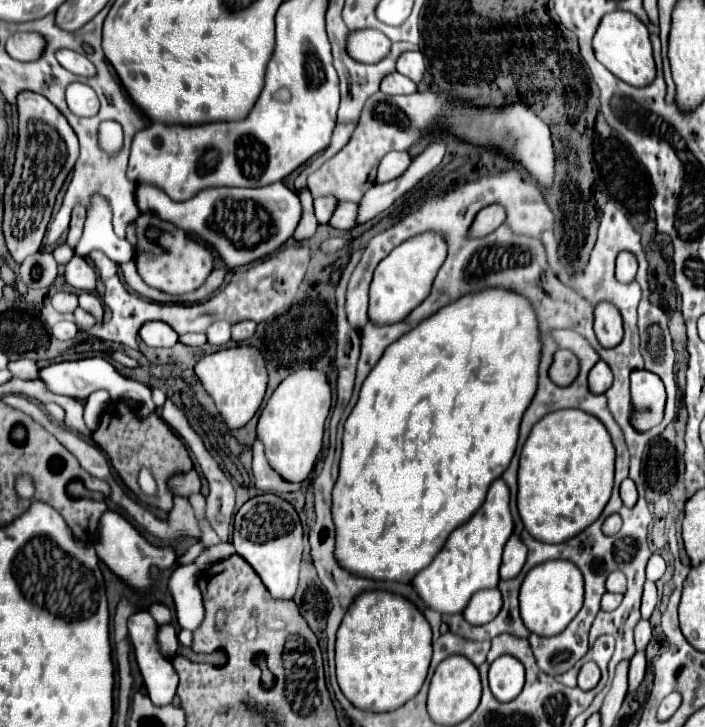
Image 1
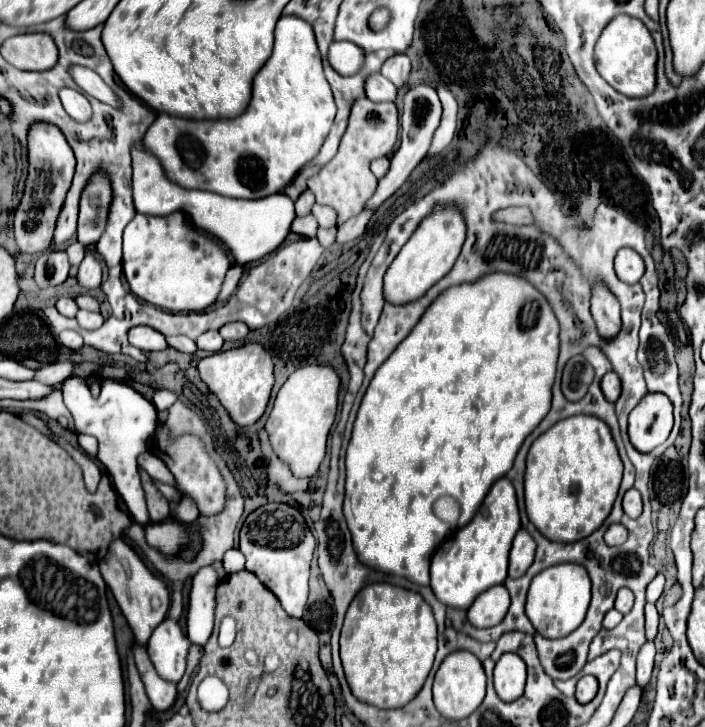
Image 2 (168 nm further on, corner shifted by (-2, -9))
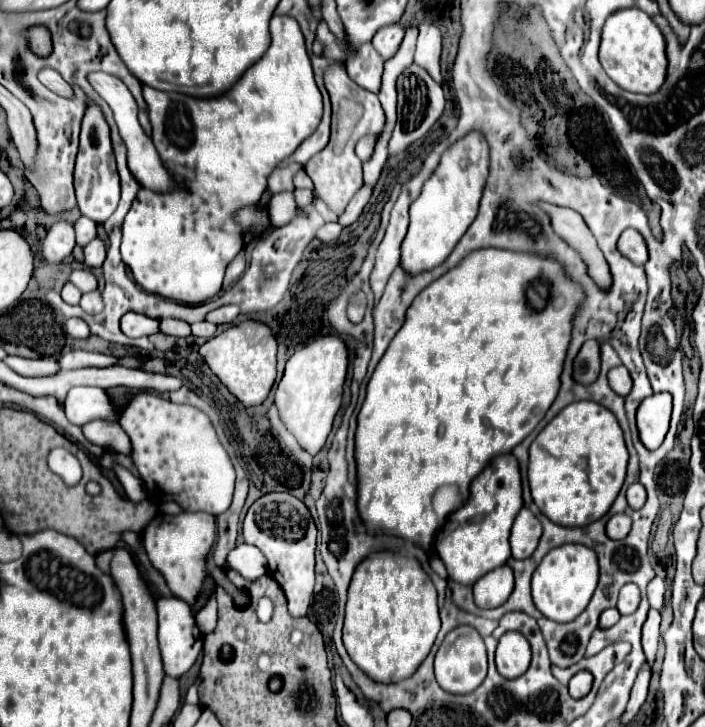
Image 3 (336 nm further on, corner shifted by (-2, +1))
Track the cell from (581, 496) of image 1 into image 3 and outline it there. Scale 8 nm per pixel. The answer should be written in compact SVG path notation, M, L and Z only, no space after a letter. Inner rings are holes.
M590 400L566 406L530 446L528 482L534 504L558 526L586 526L602 518L616 500L628 464L628 450L616 416Z

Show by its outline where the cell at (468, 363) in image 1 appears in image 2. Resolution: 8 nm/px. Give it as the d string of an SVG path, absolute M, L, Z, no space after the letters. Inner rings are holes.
M504 272L484 276L476 284L446 288L422 314L400 348L376 370L346 452L344 516L362 564L406 576L422 586L430 584L430 558L450 532L450 524L434 516L432 504L440 496L458 500L462 508L458 526L462 528L472 520L492 484L512 468L522 442L548 414L558 332L558 320L544 294L522 276Z

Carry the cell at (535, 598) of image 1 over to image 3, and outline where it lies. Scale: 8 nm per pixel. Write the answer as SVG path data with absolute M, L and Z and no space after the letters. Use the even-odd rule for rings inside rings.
M564 544L550 550L538 564L532 576L532 600L534 606L554 622L574 620L588 606L594 588L598 584L598 560L592 548L582 544Z

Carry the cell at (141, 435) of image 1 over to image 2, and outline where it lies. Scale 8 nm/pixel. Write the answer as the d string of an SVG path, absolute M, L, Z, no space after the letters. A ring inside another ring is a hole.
M140 470L142 476L142 486L146 492L146 500L148 500L148 514L150 514L150 522L164 522L170 516L170 506L168 500L158 492L158 488L154 486L154 482L150 480L150 476Z

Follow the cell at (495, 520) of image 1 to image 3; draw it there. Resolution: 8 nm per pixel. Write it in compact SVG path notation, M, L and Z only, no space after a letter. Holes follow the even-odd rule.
M512 454L492 458L492 462L488 462L484 472L476 476L476 482L472 482L467 502L452 513L452 520L458 520L458 526L436 542L436 552L448 570L448 578L462 586L472 586L478 578L482 578L490 570L504 566L506 560L510 558L510 542L508 542L510 528L520 508L522 508L522 482L516 458Z

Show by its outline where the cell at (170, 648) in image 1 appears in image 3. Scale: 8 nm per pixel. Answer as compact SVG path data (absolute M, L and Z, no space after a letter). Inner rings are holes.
M158 598L158 642L160 642L160 654L162 654L166 676L180 678L192 668L192 664L196 662L202 650L202 638L204 636L194 622L194 614L190 612L190 606L184 600Z

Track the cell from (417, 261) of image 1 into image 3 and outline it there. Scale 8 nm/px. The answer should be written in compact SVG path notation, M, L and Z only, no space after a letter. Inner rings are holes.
M468 134L442 154L440 166L424 184L422 194L410 206L410 226L400 246L400 266L406 274L428 272L450 256L456 242L464 236L470 222L476 218L486 176L488 144L484 144L482 134Z

